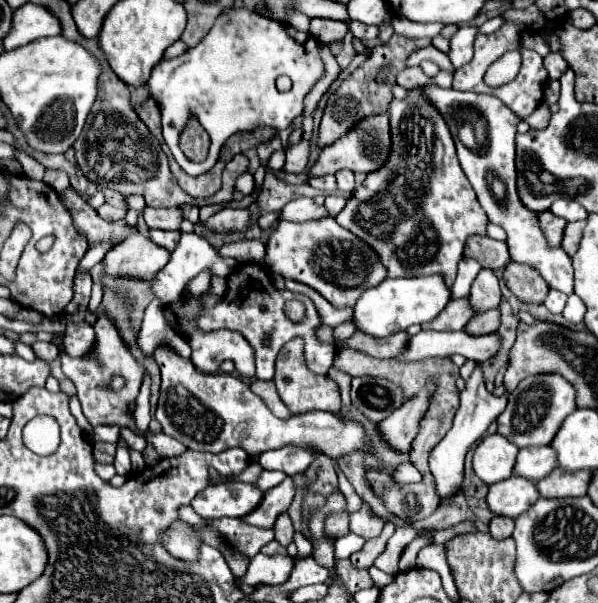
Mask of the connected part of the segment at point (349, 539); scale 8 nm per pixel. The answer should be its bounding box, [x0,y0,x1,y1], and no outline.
[332,532,365,582]

